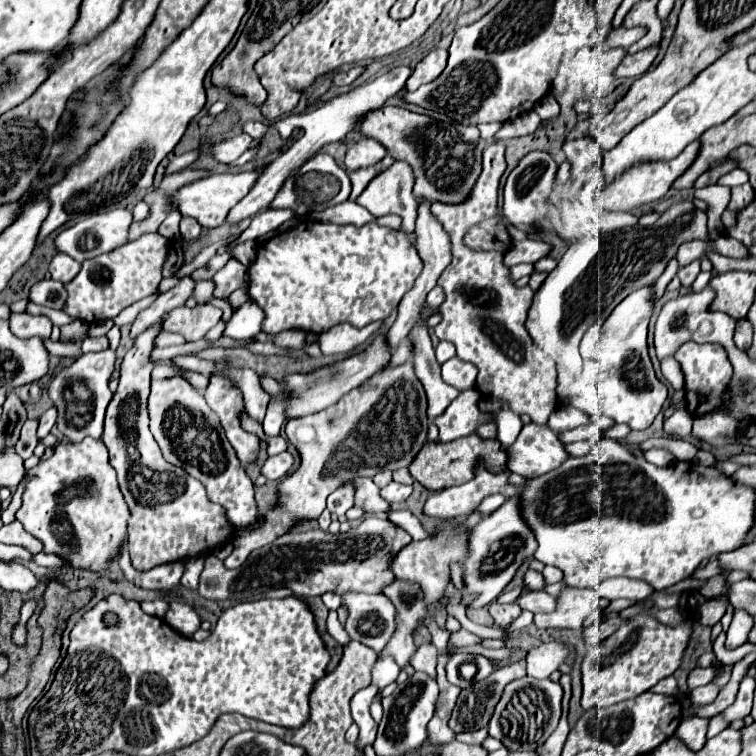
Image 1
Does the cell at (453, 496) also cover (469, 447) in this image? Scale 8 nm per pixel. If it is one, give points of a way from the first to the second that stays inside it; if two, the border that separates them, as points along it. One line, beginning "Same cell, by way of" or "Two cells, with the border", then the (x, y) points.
Two cells, with the border (433, 492), (443, 491), (448, 487), (458, 486), (471, 481), (479, 468), (486, 468), (493, 474), (499, 474), (499, 472), (508, 470)

